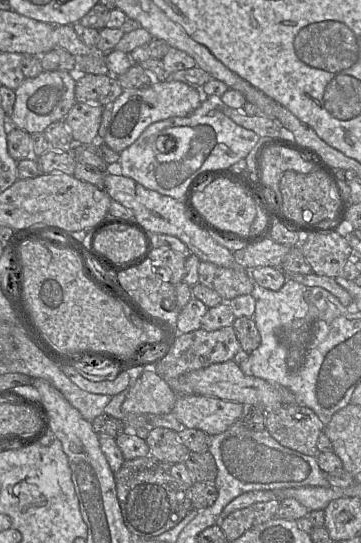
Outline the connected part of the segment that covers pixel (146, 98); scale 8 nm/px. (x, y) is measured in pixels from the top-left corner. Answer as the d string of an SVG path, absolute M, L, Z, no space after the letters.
M154 81L148 87L125 89L112 103L111 117L101 142L120 153L134 143L150 124L172 117L190 115L202 101L203 95L200 88L181 81Z

